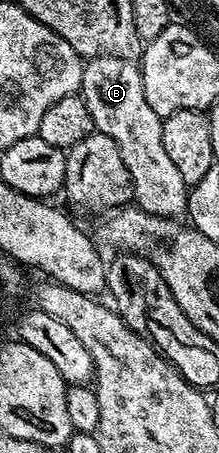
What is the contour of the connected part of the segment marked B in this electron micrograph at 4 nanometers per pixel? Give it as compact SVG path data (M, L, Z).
M100 55L84 63L79 94L90 109L93 128L99 134L110 137L126 161L132 178L132 198L135 206L159 219L176 219L188 209L189 184L182 181L174 161L162 145L162 120L146 101L146 89L142 89L140 68L131 59L119 59L113 55Z

